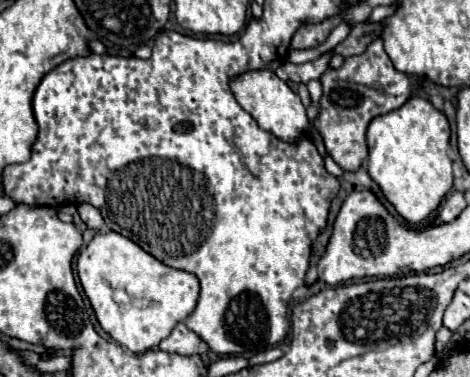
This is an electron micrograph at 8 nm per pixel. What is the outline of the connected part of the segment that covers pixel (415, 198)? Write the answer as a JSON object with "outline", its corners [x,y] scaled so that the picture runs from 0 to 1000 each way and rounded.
{"outline":[[[877,255],[855,286],[830,302],[800,308],[783,334],[783,462],[809,493],[821,531],[868,594],[889,594],[911,578],[962,499],[957,358],[957,332],[949,308],[894,255]]]}

